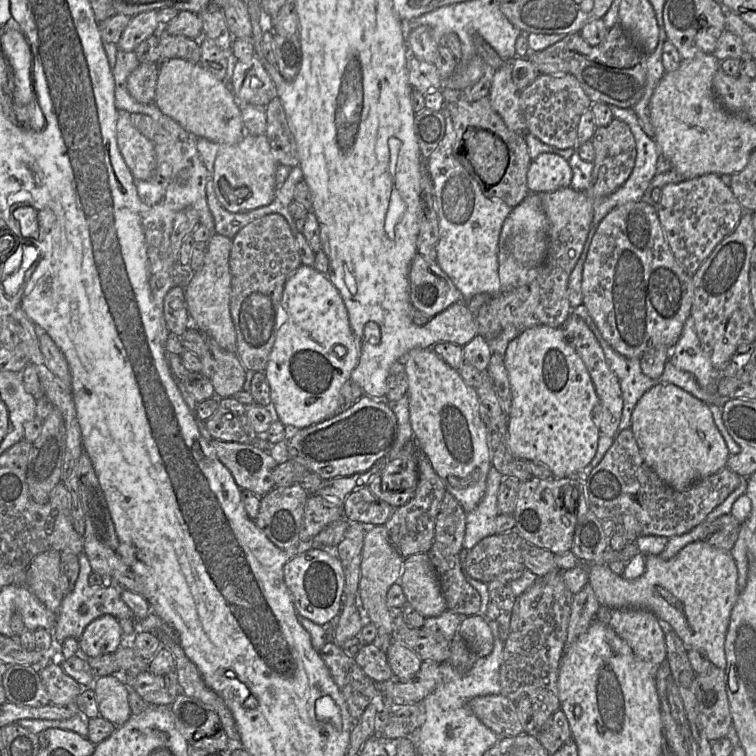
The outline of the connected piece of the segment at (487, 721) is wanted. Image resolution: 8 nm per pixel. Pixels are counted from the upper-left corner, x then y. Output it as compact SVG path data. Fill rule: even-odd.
M501 694L477 696L468 705L476 717L500 738L524 734L516 703L507 697Z

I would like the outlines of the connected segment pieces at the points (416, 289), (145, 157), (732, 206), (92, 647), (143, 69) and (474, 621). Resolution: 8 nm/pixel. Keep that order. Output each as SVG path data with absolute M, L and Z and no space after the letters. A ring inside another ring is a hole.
M420 253L411 262L409 285L413 307L429 318L463 301L460 291L438 263L426 260Z
M119 111L117 121L118 149L135 180L151 178L156 168L154 143L136 129L131 114Z
M713 173L668 183L660 190L655 208L666 241L678 263L693 275L715 246L734 230L744 209L731 188Z
M105 614L85 628L79 639L79 653L85 658L113 654L120 647L122 640L119 620Z
M139 63L127 79L127 90L130 95L143 104L154 102L158 74L158 63Z
M475 614L464 617L458 628L458 634L478 657L485 657L493 650L492 629L484 616Z

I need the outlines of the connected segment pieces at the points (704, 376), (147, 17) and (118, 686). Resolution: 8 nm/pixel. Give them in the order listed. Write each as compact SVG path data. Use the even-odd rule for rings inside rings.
M691 315L685 321L681 335L670 351L669 360L677 369L693 374L699 386L705 391L717 392L717 382L721 373L713 367L709 357L703 351Z
M146 11L131 17L116 44L119 50L130 52L161 29L157 11Z
M103 676L95 680L91 688L94 691L99 714L102 718L118 727L125 724L132 716L128 702L129 688L121 681L119 676Z

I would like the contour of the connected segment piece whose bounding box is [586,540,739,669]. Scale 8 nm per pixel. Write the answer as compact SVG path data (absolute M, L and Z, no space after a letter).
M705 541L686 545L670 560L644 555L646 570L642 576L627 580L613 573L605 563L586 563L589 585L602 607L642 608L671 624L689 649L702 649L710 662L725 669L725 639L732 610L738 600L738 570L730 551L715 548Z

